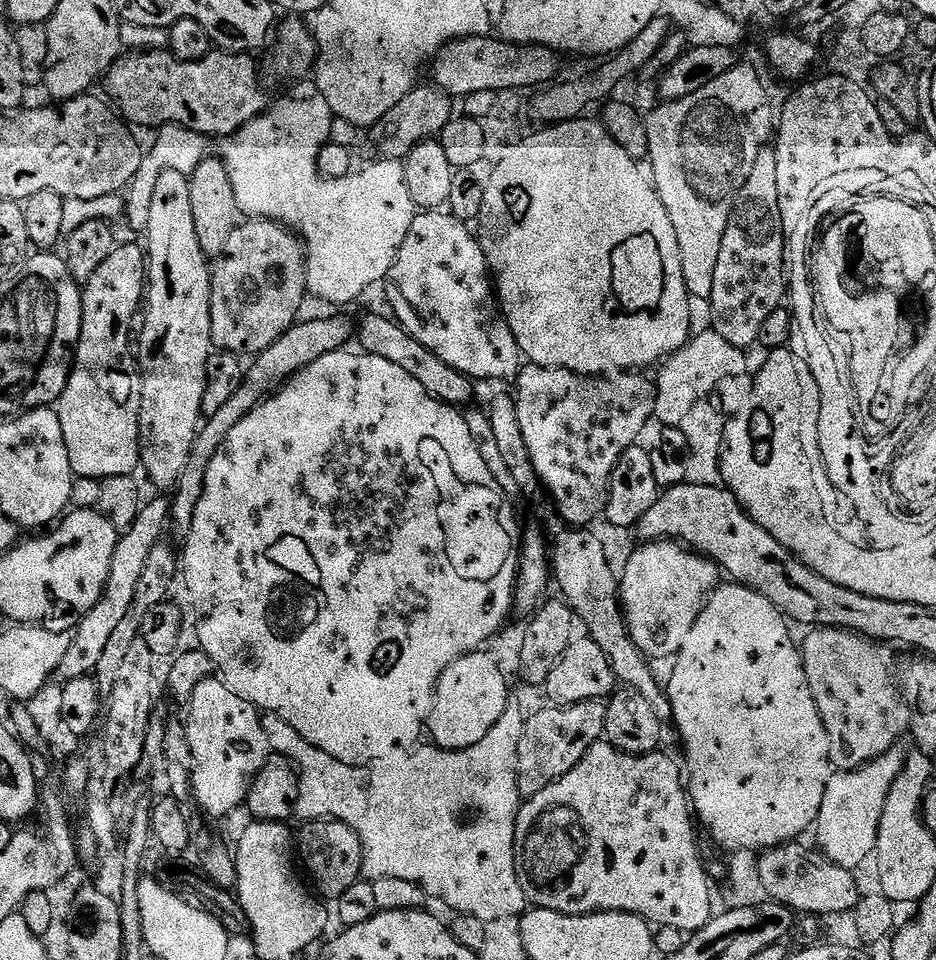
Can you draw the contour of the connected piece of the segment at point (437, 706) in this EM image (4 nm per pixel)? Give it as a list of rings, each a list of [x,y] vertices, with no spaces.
[[[484,650],[468,652],[462,658],[450,662],[436,683],[436,696],[432,700],[426,732],[432,735],[431,743],[437,749],[462,752],[482,742],[482,738],[490,734],[498,718],[502,718],[502,714],[510,707],[508,680],[503,670],[496,665],[495,658],[486,653]]]

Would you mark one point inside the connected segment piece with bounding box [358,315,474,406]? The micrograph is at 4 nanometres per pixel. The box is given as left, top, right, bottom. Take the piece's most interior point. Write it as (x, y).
(380, 337)

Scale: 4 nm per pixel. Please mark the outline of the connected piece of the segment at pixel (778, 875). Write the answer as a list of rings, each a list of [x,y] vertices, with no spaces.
[[[804,842],[780,844],[777,848],[765,848],[759,853],[756,864],[767,899],[791,908],[796,914],[808,912],[804,914],[812,918],[854,913],[862,897],[854,872],[836,865],[819,850],[808,852],[807,846],[800,843]]]

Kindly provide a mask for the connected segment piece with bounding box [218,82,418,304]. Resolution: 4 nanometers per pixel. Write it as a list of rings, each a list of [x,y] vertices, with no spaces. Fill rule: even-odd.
[[[300,82],[295,85],[296,88],[289,96],[284,96],[280,101],[273,103],[261,116],[256,116],[249,124],[240,128],[232,136],[223,137],[219,141],[220,152],[219,159],[223,160],[226,170],[230,174],[230,182],[234,186],[234,198],[238,198],[238,206],[241,213],[248,218],[259,218],[261,220],[277,220],[285,228],[292,229],[301,240],[304,241],[304,252],[308,256],[308,291],[314,297],[325,300],[328,304],[348,304],[351,300],[356,300],[363,294],[367,288],[372,288],[376,283],[383,281],[388,272],[394,266],[398,258],[398,250],[402,242],[406,242],[406,234],[410,234],[410,226],[414,218],[418,215],[418,209],[414,201],[411,200],[410,190],[407,188],[406,174],[404,173],[404,164],[398,160],[381,159],[380,164],[372,164],[369,168],[353,170],[348,176],[338,178],[337,180],[328,179],[321,176],[319,172],[319,154],[325,144],[330,140],[334,131],[334,117],[332,109],[322,90],[314,82]]]

